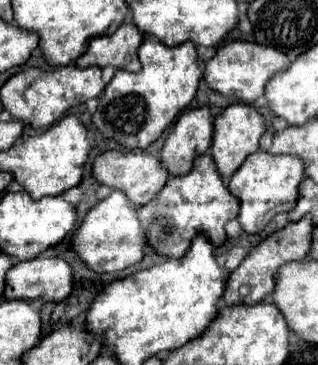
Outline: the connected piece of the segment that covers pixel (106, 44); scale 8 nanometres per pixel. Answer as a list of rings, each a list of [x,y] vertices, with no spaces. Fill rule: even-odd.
[[[124,23],[116,33],[108,37],[92,39],[88,51],[76,61],[78,67],[106,67],[112,65],[116,69],[138,71],[138,47],[142,45],[142,31],[134,27],[134,23]]]

